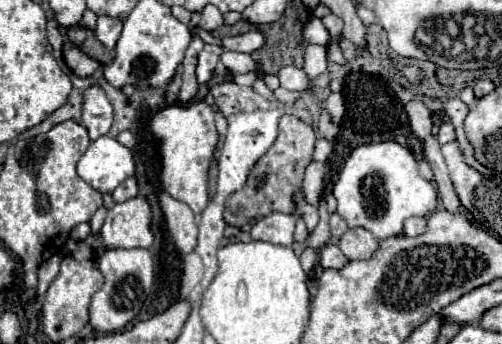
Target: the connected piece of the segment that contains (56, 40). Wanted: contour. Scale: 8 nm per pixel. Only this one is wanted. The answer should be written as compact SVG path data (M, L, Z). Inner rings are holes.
M56 19L48 21L48 41L50 41L50 45L52 45L54 53L58 55L58 53L62 51L62 43L64 43L64 37L62 37L62 33L58 31L58 23L56 23Z

